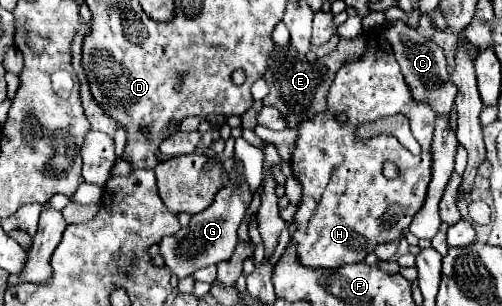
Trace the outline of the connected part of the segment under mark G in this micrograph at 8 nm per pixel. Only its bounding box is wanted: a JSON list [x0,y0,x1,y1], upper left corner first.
[160,163,252,279]

